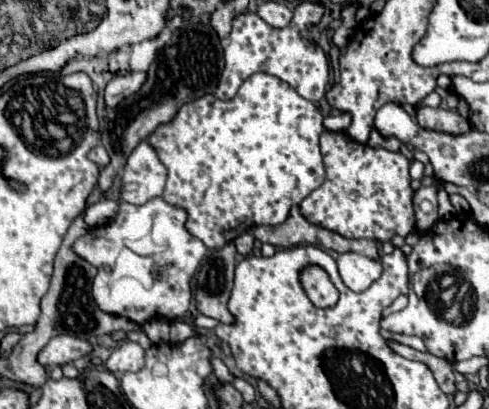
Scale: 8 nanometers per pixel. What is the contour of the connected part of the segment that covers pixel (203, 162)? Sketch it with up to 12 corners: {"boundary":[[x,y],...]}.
{"boundary":[[259,72],[149,142],[223,248],[323,184],[323,116]]}

